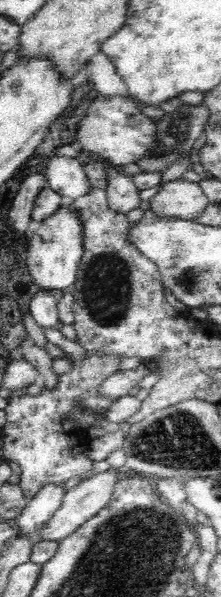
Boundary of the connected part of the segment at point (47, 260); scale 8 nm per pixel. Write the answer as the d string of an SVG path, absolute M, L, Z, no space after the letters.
M65 203L55 214L41 221L41 225L28 239L26 267L28 278L39 290L65 295L74 286L76 270L82 257L82 226L79 217Z

